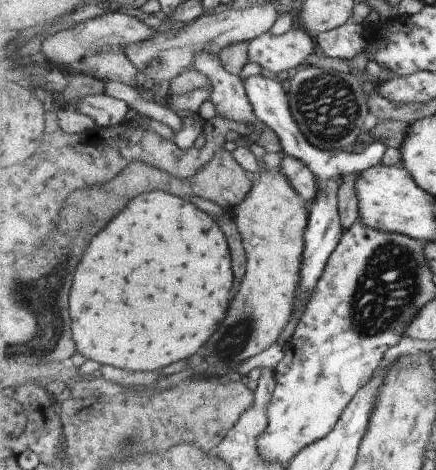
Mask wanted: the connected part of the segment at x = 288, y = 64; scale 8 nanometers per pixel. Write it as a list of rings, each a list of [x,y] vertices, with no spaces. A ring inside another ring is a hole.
[[[296,22],[284,36],[267,32],[249,42],[248,62],[270,72],[286,70],[292,74],[293,68],[304,64],[308,56],[314,53],[319,53],[317,39],[312,38],[308,30]]]

